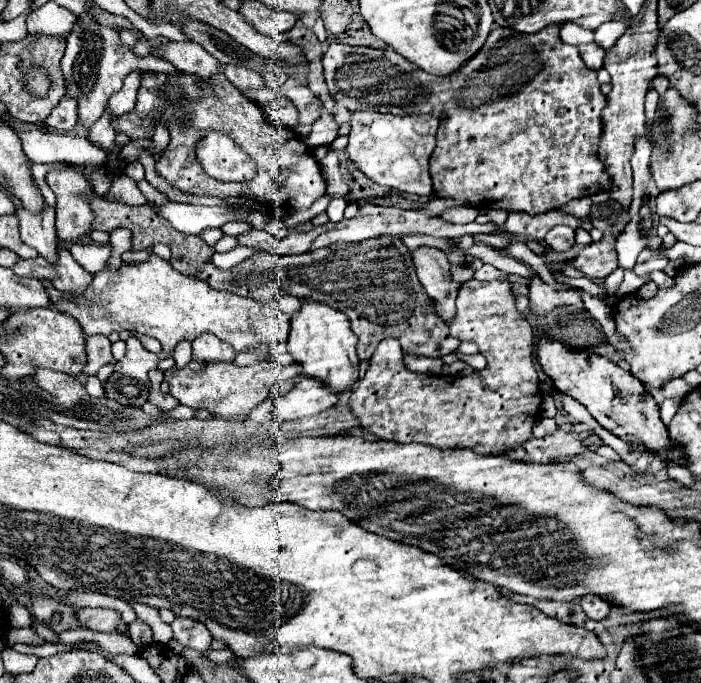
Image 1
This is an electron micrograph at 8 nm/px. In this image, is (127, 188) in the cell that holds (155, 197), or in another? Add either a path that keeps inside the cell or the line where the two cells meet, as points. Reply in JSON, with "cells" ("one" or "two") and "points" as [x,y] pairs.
{"cells":"two","points":[[137,182],[137,186],[141,189],[141,192],[146,196],[146,199],[149,199],[149,203]]}

